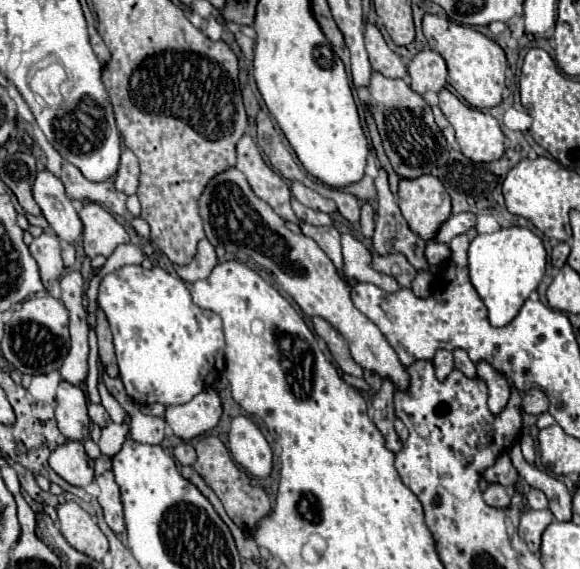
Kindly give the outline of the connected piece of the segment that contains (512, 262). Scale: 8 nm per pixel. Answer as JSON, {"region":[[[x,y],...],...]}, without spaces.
{"region":[[[524,226],[500,228],[492,234],[478,234],[470,242],[468,266],[472,286],[488,308],[490,324],[506,326],[544,278],[546,250],[542,240]]]}

